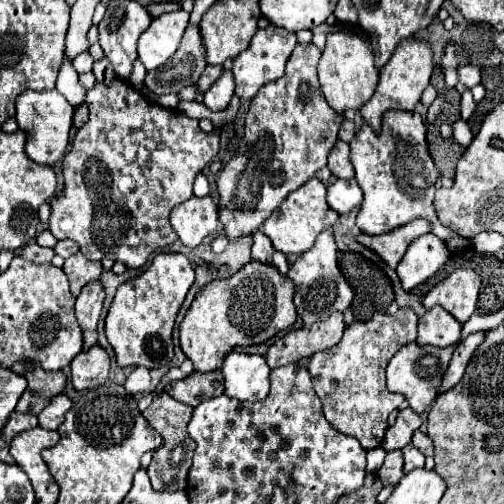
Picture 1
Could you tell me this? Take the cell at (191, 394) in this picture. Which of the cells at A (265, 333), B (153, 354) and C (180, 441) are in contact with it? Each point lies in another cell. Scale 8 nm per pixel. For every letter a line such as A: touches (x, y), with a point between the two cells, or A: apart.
A: touches (207, 371)
B: apart
C: touches (177, 399)

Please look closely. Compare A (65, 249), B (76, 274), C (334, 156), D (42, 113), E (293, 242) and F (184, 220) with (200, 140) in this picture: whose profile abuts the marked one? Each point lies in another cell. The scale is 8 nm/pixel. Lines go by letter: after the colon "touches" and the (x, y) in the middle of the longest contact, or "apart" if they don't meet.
A: touches (72, 241)
B: touches (87, 257)
C: apart
D: touches (66, 152)
E: apart
F: touches (170, 212)

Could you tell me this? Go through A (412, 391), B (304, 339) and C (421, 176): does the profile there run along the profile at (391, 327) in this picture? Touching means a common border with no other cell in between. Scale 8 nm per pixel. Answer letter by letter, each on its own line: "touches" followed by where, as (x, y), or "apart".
A: touches (386, 368)
B: touches (331, 347)
C: apart

